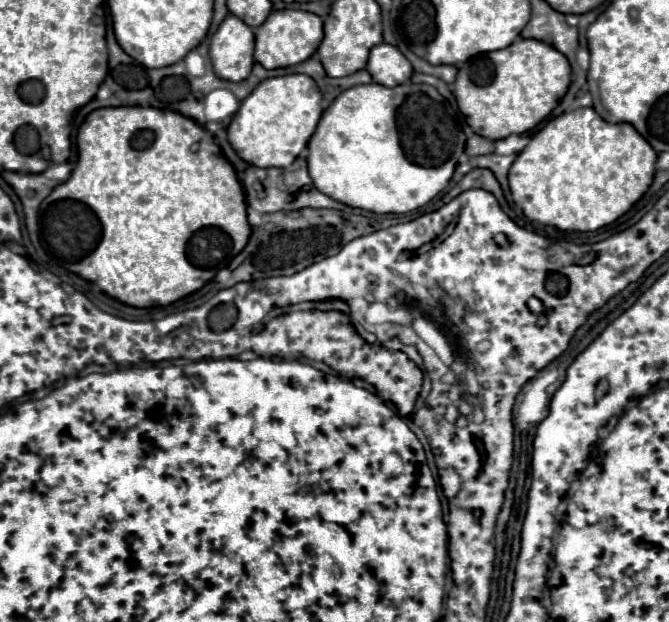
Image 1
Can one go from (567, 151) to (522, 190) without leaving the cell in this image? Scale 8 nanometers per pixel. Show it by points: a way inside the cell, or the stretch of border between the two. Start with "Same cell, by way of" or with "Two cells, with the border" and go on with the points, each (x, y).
Same cell, by way of (517, 186)

